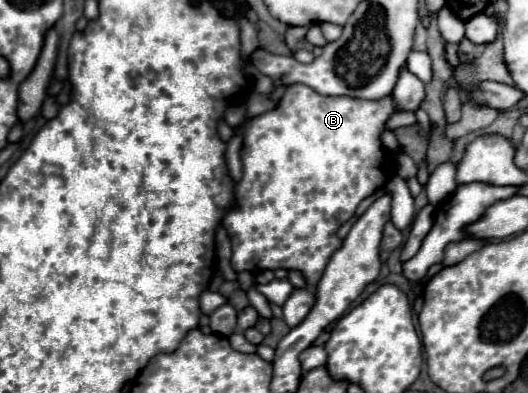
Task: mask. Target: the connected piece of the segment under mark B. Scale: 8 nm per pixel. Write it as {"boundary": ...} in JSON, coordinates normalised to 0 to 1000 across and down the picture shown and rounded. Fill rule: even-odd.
{"boundary":[[[545,219],[527,275],[473,305],[462,331],[455,377],[458,453],[443,473],[443,519],[420,555],[439,621],[439,682],[447,692],[473,687],[572,687],[587,728],[610,707],[625,651],[648,626],[636,585],[670,550],[678,519],[720,478],[742,443],[742,407],[727,397],[720,336],[727,310],[746,290],[739,244],[723,254],[686,254],[659,244],[610,244],[587,219]],[[663,473],[674,483],[663,489]]]}

